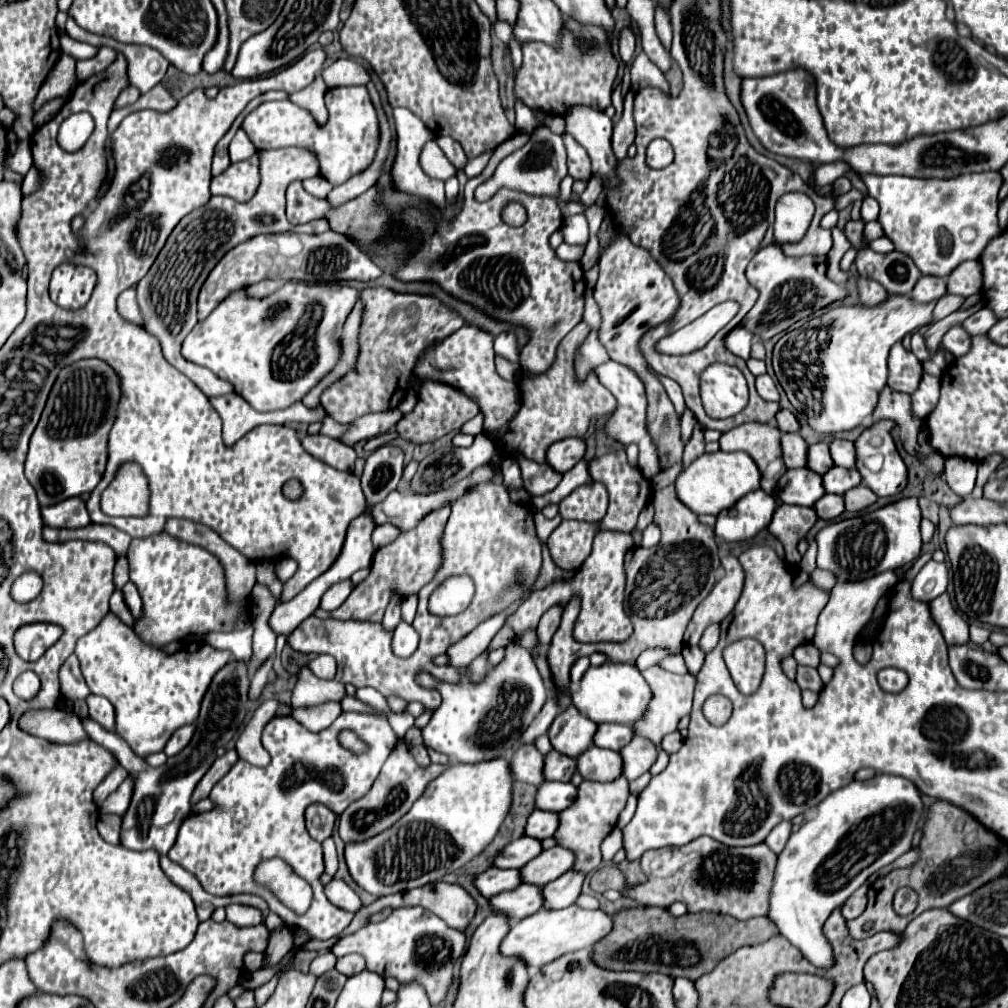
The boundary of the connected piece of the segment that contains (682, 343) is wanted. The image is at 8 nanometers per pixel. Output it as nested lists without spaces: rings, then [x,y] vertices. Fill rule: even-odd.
[[[733,301],[721,303],[711,311],[707,311],[703,317],[689,323],[687,327],[661,339],[657,343],[657,349],[667,355],[689,355],[693,351],[699,351],[713,339],[713,335],[719,329],[723,329],[735,317],[737,311],[739,311],[737,303]]]

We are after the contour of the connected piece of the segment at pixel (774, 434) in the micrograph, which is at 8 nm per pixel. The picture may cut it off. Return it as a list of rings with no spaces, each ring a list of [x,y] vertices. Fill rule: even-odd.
[[[745,423],[721,435],[721,451],[745,451],[761,471],[761,489],[773,493],[775,483],[785,473],[781,461],[781,431],[775,425]]]

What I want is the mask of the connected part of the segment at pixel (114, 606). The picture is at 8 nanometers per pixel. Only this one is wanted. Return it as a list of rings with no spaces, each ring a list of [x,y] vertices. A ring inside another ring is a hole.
[[[115,591],[115,593],[111,595],[111,613],[115,613],[125,625],[133,627],[133,615],[131,615],[131,611],[127,609],[121,591]]]

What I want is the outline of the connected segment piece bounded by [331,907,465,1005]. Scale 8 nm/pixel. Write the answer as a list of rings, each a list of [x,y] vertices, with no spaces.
[[[399,907],[393,909],[385,921],[365,925],[351,935],[343,935],[331,951],[337,957],[347,953],[363,955],[367,959],[367,969],[379,973],[381,977],[395,977],[401,983],[419,981],[427,989],[429,1001],[435,1005],[445,999],[453,969],[465,953],[465,935],[463,931],[445,925],[445,921],[437,919],[423,907]]]

